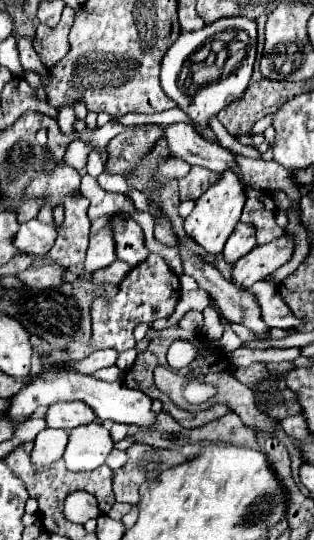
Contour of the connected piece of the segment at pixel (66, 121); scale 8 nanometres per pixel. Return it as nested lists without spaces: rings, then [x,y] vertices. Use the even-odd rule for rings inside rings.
[[[64,106],[58,109],[57,123],[64,135],[70,137],[74,132],[73,124],[76,116],[72,107]]]

